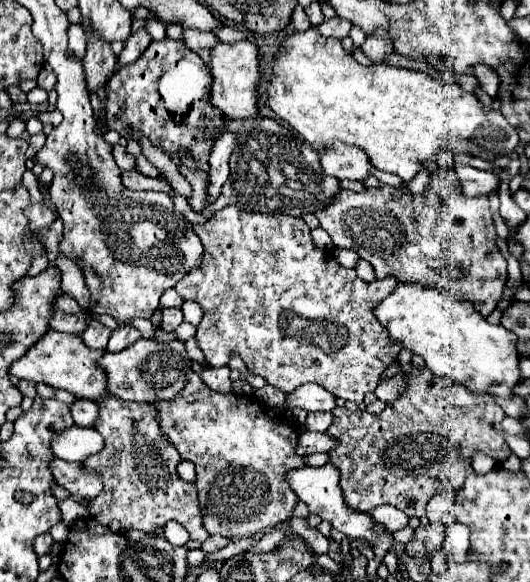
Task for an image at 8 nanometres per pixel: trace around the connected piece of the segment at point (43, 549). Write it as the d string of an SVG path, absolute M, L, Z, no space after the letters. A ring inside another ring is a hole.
M41 534L41 536L35 540L35 552L37 552L37 556L51 552L53 544L55 544L55 540L51 538L51 534Z

